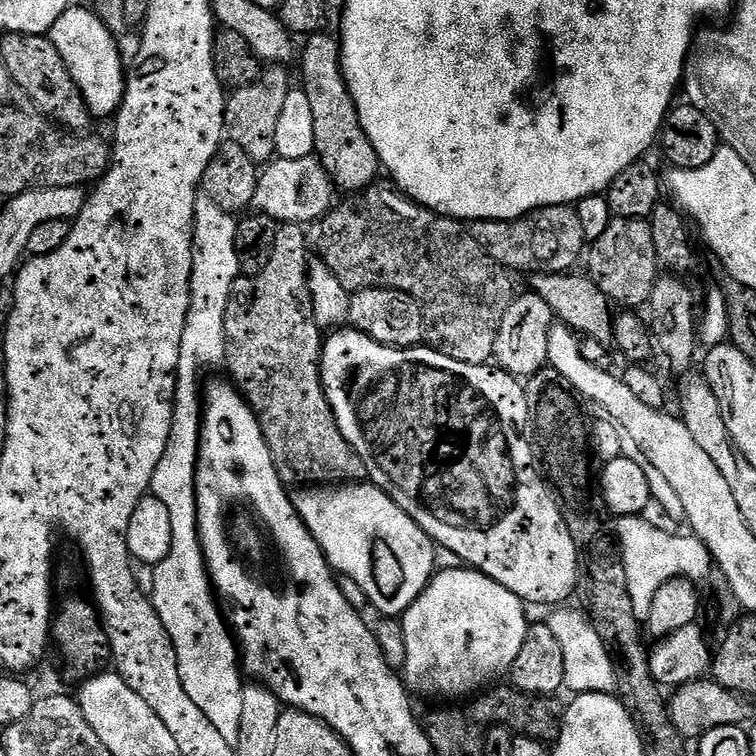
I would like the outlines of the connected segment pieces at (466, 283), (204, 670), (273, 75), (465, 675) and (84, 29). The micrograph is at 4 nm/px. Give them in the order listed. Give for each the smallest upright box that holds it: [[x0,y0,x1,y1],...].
[[319,186,514,364],[150,192,245,745],[224,66,294,166],[402,566,530,696],[48,5,126,119]]

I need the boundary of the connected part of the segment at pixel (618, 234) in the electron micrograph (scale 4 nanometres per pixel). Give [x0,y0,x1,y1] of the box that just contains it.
[586,218,658,310]

